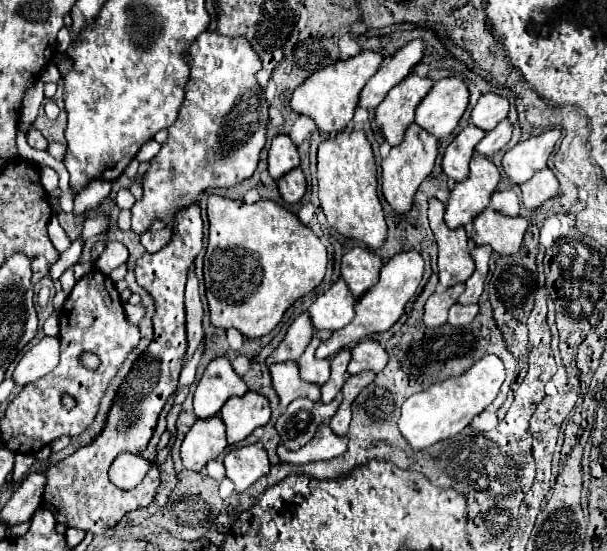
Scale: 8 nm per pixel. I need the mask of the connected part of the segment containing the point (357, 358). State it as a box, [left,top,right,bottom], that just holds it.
[349,340,387,374]

